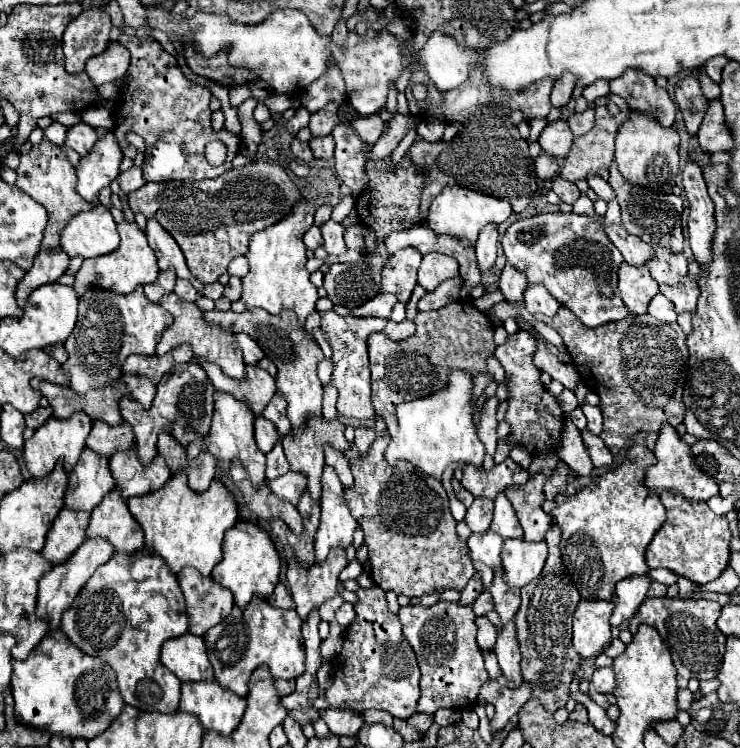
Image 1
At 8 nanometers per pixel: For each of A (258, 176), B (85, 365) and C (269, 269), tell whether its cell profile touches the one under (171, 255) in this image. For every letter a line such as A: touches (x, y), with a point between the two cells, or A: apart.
A: touches (179, 248)
B: touches (171, 267)
C: apart

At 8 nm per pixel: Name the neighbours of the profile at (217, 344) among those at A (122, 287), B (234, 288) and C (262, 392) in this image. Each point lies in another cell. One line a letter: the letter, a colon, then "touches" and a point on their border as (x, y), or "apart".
A: apart
B: apart
C: touches (223, 371)

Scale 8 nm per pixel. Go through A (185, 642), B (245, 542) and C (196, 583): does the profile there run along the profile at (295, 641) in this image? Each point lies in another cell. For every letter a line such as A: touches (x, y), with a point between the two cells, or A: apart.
A: touches (208, 657)
B: touches (250, 600)
C: touches (221, 621)

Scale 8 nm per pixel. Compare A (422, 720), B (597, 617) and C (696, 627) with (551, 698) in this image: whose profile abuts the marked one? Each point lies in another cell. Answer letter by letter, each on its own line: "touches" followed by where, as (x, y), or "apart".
A: apart
B: touches (572, 631)
C: apart

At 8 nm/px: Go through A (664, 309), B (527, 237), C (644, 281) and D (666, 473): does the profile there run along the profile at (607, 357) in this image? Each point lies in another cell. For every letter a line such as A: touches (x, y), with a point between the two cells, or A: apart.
A: touches (659, 320)
B: touches (590, 326)
C: touches (638, 314)
D: touches (667, 422)

